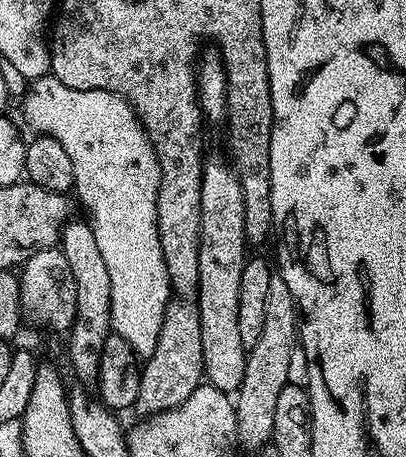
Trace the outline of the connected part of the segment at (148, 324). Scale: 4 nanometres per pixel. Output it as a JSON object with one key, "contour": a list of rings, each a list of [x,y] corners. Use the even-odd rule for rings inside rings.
{"contour":[[[51,74],[40,76],[39,79],[32,81],[28,85],[29,88],[25,92],[25,97],[21,100],[21,112],[25,115],[25,120],[34,129],[34,133],[42,136],[50,136],[55,138],[55,142],[59,142],[63,146],[63,150],[67,150],[67,154],[71,157],[71,162],[75,166],[75,178],[73,179],[73,188],[77,196],[81,199],[83,207],[89,211],[88,219],[93,225],[93,233],[95,234],[95,243],[99,246],[99,250],[103,254],[103,262],[107,265],[107,275],[111,278],[111,328],[116,335],[125,339],[129,347],[133,349],[138,357],[148,358],[152,355],[157,346],[159,332],[163,326],[165,318],[165,308],[168,307],[171,299],[171,285],[169,282],[169,274],[165,265],[165,258],[161,243],[159,242],[159,230],[157,229],[157,195],[159,194],[159,182],[161,181],[161,167],[157,161],[155,150],[151,146],[149,136],[145,132],[145,128],[141,125],[141,120],[137,116],[137,111],[129,105],[121,96],[116,96],[113,92],[107,91],[105,88],[96,88],[95,90],[75,90],[69,88],[63,82],[59,82]]]}

